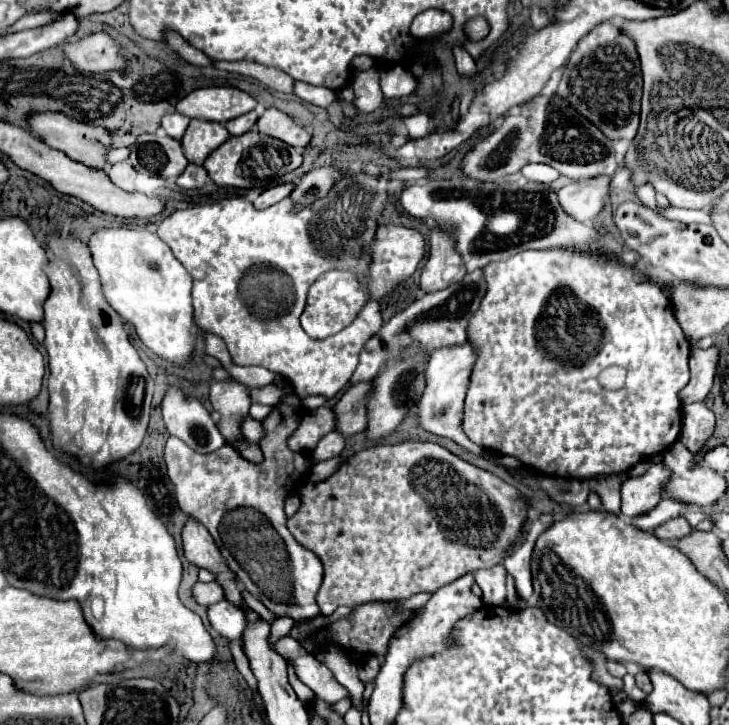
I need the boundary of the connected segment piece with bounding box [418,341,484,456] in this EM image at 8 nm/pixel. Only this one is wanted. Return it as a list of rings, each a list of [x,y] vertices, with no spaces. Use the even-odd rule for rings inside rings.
[[[470,341],[466,345],[454,345],[454,349],[436,349],[430,355],[430,361],[426,367],[426,389],[418,403],[418,409],[420,409],[418,417],[420,417],[420,425],[426,431],[440,437],[450,437],[466,451],[482,456],[484,450],[474,445],[462,431],[464,397],[466,397],[466,385],[470,385],[470,373],[474,369],[474,357],[476,357],[476,349]]]

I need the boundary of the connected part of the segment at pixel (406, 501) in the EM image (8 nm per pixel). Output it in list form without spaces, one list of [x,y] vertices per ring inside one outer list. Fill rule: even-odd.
[[[422,441],[364,449],[342,459],[328,479],[318,483],[306,481],[298,493],[300,509],[288,519],[288,529],[324,565],[324,579],[316,595],[316,603],[324,615],[330,615],[338,605],[354,607],[380,599],[402,601],[420,591],[434,593],[470,571],[502,563],[524,533],[532,509],[530,499],[514,485],[456,457],[438,443]]]

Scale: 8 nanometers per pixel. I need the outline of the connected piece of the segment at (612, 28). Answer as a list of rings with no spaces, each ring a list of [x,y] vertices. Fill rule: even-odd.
[[[600,23],[578,43],[578,51],[570,55],[560,87],[556,91],[568,99],[588,121],[604,131],[608,139],[634,139],[640,123],[642,67],[634,41],[630,41],[618,25]]]

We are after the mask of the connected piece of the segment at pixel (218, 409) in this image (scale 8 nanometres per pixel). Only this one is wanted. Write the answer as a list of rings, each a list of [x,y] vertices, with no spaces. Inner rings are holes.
[[[215,381],[210,384],[210,402],[219,420],[216,425],[226,443],[244,439],[242,421],[248,417],[251,400],[248,388],[240,382]]]

